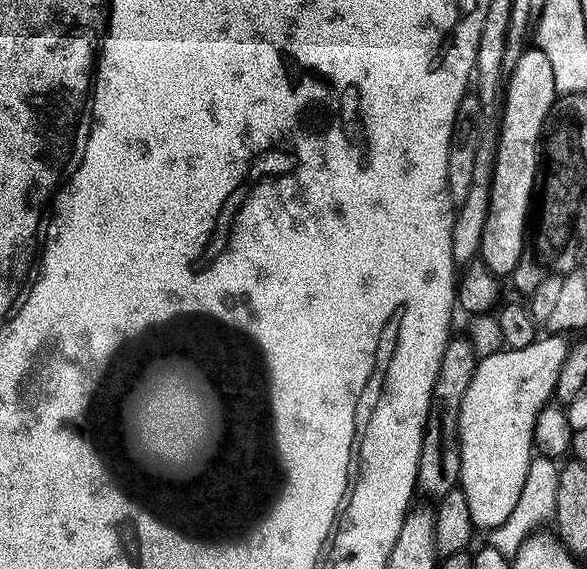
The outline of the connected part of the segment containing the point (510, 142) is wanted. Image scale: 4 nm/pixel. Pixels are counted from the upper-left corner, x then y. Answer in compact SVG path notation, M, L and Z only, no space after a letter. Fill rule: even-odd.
M529 41L526 47L519 48L517 56L514 59L512 56L508 69L509 76L504 76L503 79L501 128L497 130L497 188L491 205L491 213L487 217L487 233L483 237L483 253L481 254L485 266L498 277L509 274L512 276L523 257L523 245L527 241L529 232L529 217L534 212L533 198L537 188L537 165L541 154L541 141L549 112L555 103L551 57L547 57L547 53L543 53L543 49L537 46L536 42Z

